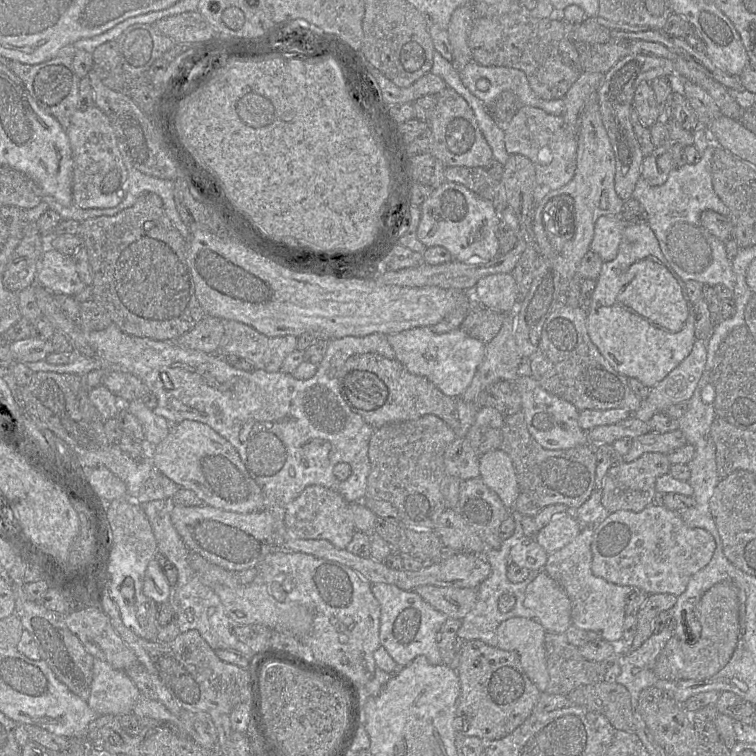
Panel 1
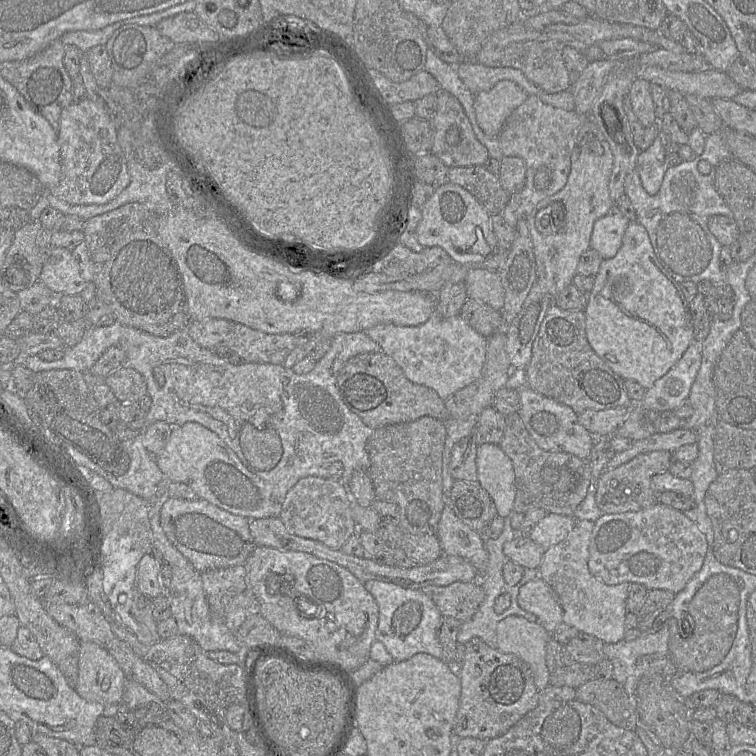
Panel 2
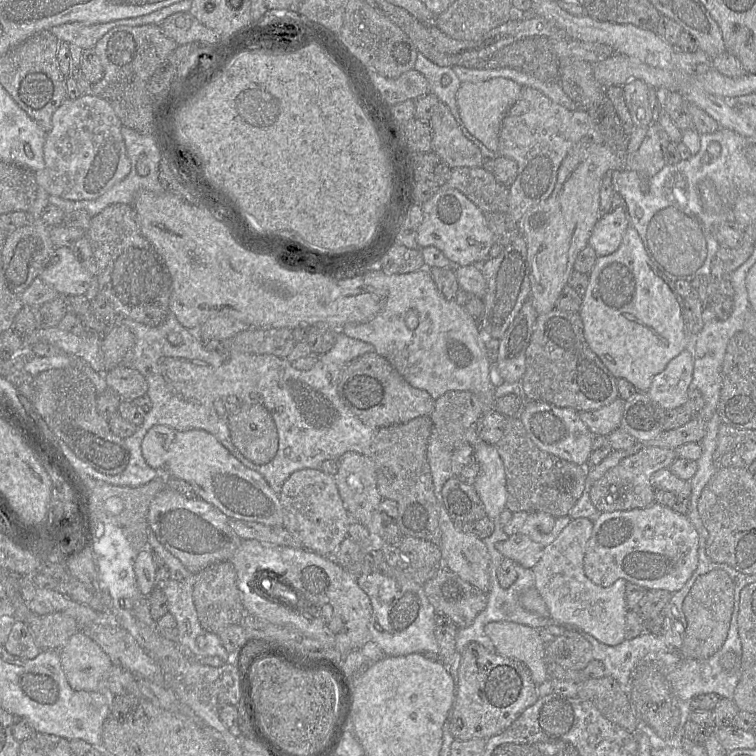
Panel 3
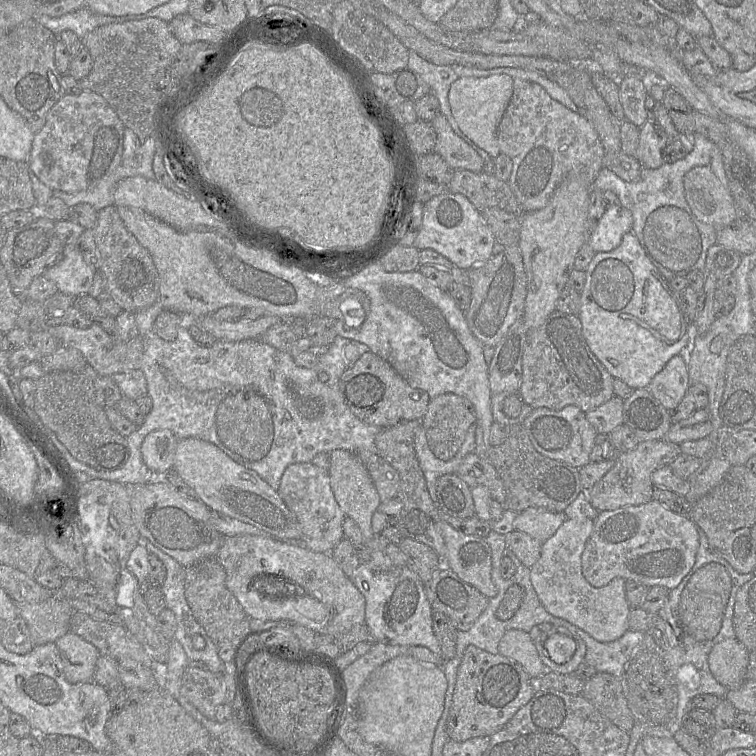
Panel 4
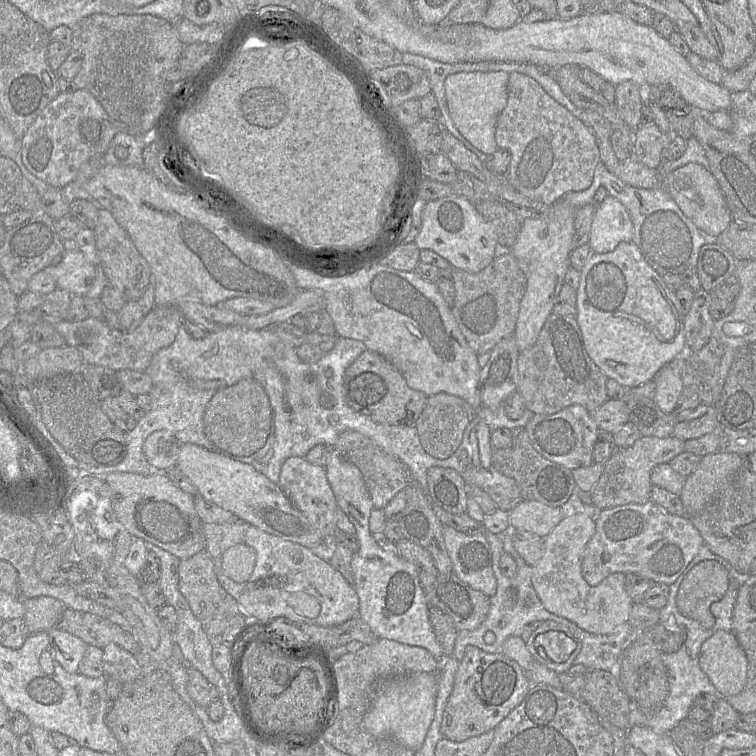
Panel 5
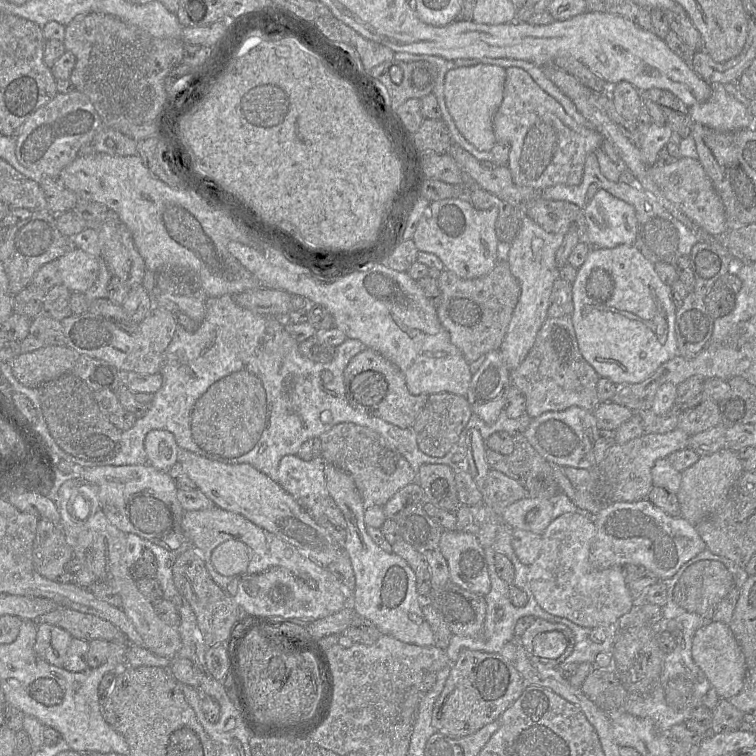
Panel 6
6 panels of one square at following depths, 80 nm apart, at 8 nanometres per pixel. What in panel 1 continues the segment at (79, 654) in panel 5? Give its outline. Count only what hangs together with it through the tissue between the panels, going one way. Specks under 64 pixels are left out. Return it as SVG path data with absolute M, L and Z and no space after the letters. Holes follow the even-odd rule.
M94 658L88 705L99 714L131 713L141 693L125 671Z

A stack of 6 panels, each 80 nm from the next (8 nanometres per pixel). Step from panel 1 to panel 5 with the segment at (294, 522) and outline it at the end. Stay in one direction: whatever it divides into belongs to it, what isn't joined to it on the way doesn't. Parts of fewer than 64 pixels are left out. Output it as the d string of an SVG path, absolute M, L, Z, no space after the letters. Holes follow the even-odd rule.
M289 457L281 467L278 485L326 543L331 545L333 534L338 529L335 517L338 504L327 480L326 469L322 466L311 464L302 457Z

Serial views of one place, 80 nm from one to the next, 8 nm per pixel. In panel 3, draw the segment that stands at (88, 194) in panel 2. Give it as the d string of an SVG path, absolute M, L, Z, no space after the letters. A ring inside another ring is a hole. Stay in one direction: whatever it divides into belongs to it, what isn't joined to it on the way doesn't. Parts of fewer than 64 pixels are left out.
M82 94L75 99L67 97L53 113L52 128L46 133L43 147L45 167L35 172L38 186L50 195L67 200L94 200L102 196L131 171L121 128L119 117L105 99L94 94Z

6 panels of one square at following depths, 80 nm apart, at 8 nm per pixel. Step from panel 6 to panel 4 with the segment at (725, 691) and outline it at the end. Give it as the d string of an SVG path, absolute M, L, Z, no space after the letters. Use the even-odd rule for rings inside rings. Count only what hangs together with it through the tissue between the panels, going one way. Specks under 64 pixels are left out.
M737 638L716 642L708 656L709 669L714 678L728 690L738 688L749 664L749 653Z

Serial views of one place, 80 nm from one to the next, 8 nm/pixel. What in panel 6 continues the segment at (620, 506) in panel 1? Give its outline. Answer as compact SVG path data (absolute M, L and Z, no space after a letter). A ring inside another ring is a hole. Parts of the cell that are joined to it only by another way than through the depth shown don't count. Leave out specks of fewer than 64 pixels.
M679 428L674 429L673 431L664 433L664 434L654 434L654 433L644 433L638 438L632 439L629 442L625 444L616 444L615 446L611 447L607 452L606 455L601 463L599 465L596 465L594 469L588 469L595 471L595 488L593 489L592 495L594 496L594 499L599 501L602 504L613 504L613 503L618 503L618 502L637 502L642 499L647 499L647 496L653 486L652 483L652 475L651 475L651 469L654 465L654 463L659 460L659 459L666 459L671 453L683 450L688 447L688 442L689 442L690 436L682 431Z

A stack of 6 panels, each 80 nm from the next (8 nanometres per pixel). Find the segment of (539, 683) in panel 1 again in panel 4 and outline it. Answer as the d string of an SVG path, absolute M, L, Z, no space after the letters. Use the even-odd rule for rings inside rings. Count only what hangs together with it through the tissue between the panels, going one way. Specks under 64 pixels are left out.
M518 629L507 631L498 644L498 651L518 663L533 680L547 671L528 632Z

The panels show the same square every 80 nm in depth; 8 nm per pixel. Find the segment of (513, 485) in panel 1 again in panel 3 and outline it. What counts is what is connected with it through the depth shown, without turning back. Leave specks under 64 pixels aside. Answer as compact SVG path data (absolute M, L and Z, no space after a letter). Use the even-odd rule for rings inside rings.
M479 441L475 446L476 459L480 470L473 484L478 496L480 497L486 511L486 517L492 521L499 521L501 512L506 508L507 487L506 475L503 461L495 447L484 441Z

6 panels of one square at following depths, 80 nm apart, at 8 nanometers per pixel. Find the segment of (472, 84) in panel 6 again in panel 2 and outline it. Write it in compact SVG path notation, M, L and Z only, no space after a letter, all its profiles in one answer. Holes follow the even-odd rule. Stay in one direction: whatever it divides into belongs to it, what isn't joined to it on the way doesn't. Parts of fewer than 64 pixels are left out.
M501 80L490 90L479 92L474 99L479 127L486 135L499 137L508 116L523 104L528 96L521 87L509 80Z

